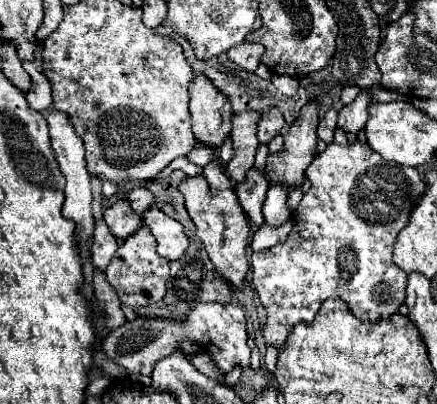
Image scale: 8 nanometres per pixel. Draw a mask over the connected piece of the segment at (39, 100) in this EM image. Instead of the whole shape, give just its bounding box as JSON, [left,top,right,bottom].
[23,62,53,112]

